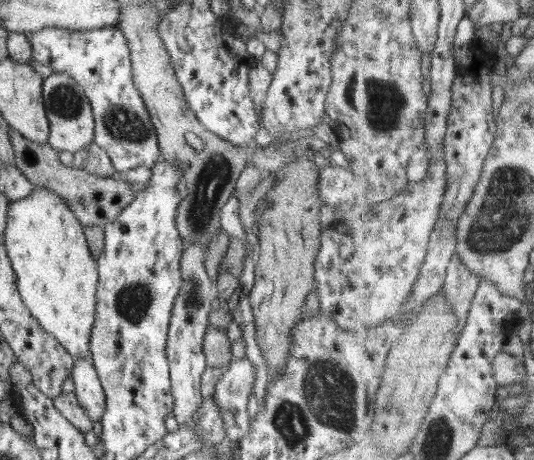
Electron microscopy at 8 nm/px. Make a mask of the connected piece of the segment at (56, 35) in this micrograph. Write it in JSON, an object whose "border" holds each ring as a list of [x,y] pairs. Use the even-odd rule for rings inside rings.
{"border":[[[117,26],[80,31],[46,28],[30,32],[32,58],[58,74],[68,74],[90,99],[94,116],[94,142],[103,149],[118,173],[126,175],[137,167],[152,169],[161,157],[156,127],[133,83],[128,41]]]}

